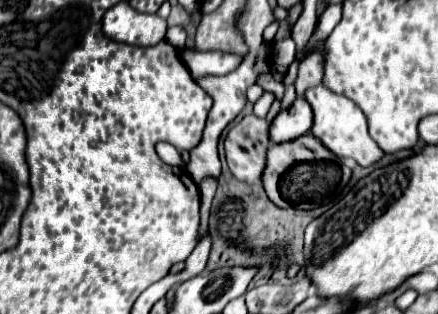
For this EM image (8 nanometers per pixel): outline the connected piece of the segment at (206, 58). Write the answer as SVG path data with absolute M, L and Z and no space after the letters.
M183 50L183 60L191 72L193 78L205 76L205 74L213 74L213 76L221 76L227 74L229 70L235 70L241 62L243 56L237 54L229 54L229 52L197 52L197 50Z

